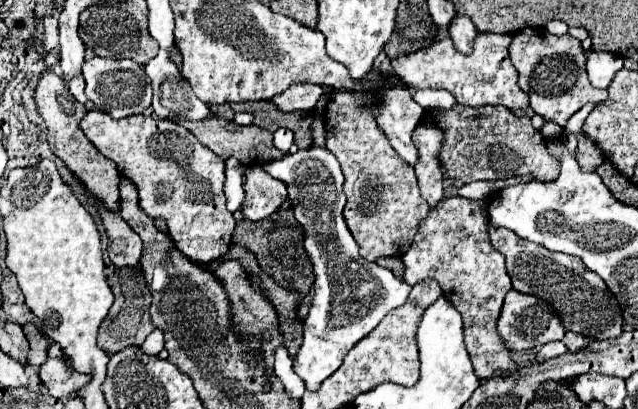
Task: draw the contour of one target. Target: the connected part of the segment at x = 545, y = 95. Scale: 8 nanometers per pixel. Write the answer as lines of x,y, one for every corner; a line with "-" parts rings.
527,26
513,34
509,54
519,72
521,90
529,96
531,108
545,120
553,120
563,126
567,118
587,102
603,102
607,98
607,90
597,90
587,80
587,58
583,54
583,46
569,34
553,36
545,28

